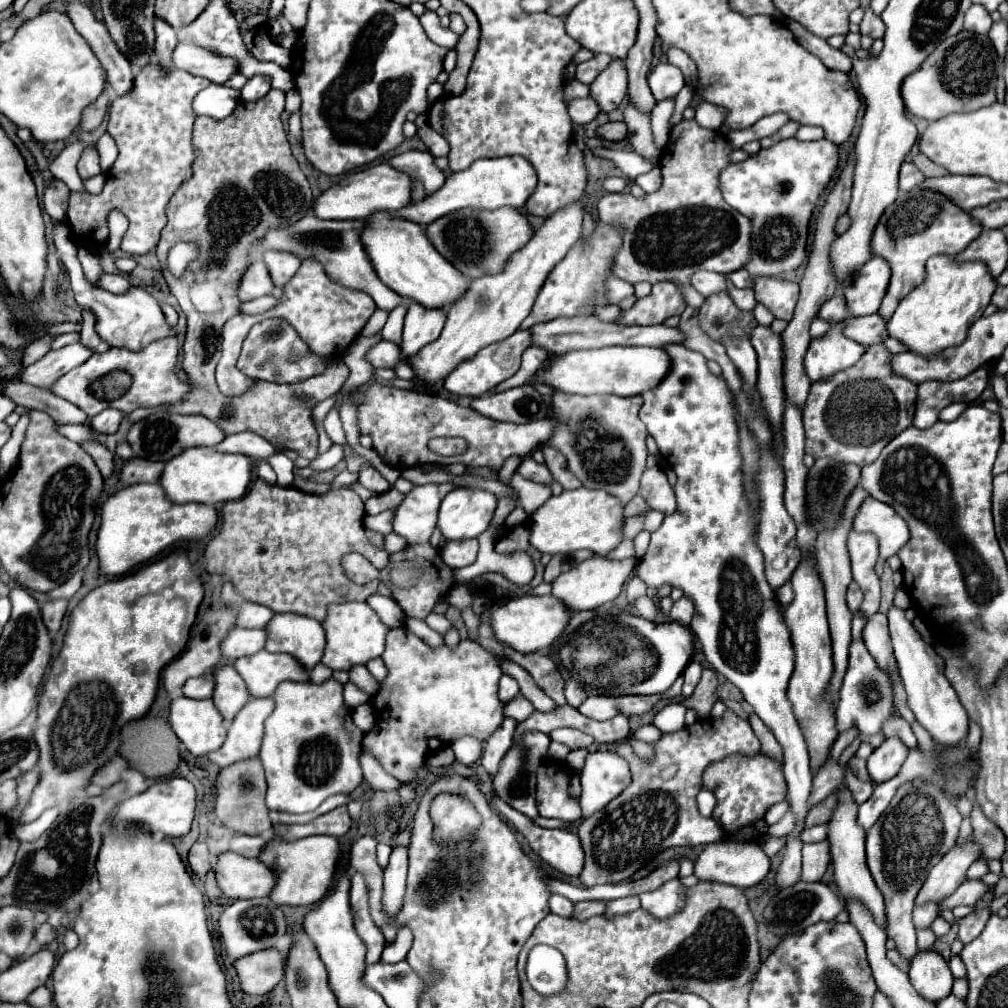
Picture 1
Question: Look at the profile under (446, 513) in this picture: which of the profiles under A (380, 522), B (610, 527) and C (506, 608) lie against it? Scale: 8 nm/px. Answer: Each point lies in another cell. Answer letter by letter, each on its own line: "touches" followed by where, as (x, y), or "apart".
A: apart
B: apart
C: apart

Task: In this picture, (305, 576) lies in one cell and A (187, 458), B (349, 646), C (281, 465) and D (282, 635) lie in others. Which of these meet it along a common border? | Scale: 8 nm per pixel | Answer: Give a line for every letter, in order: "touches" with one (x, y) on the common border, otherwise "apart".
A: touches (239, 497)
B: touches (341, 603)
C: touches (282, 485)
D: touches (301, 614)

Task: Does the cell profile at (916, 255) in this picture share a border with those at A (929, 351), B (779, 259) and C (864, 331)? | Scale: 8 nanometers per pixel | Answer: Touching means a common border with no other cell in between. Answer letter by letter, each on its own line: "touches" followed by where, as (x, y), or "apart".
A: touches (921, 283)
B: apart
C: touches (881, 317)

